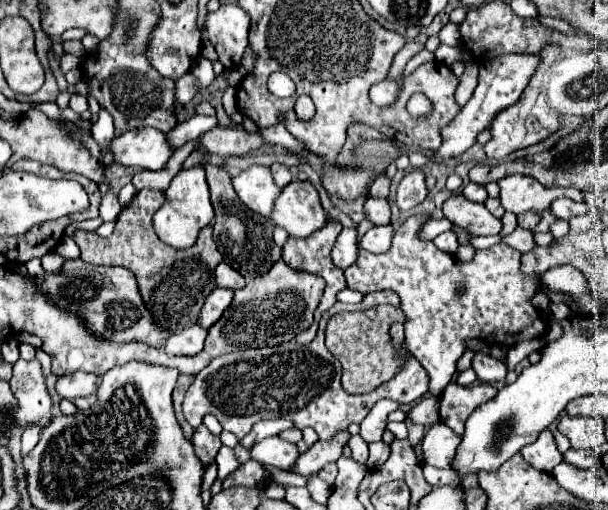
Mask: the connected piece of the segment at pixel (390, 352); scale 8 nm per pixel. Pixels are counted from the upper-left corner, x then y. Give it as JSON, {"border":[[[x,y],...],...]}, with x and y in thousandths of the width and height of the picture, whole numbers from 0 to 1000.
{"border":[[[627,598],[587,614],[558,614],[541,625],[535,676],[564,720],[561,755],[571,771],[607,771],[620,755],[640,747],[660,724],[663,696],[673,696],[673,684],[666,673],[656,684],[646,680],[646,665],[640,661],[640,637],[650,629],[666,633],[666,618],[656,602],[646,598]]]}

